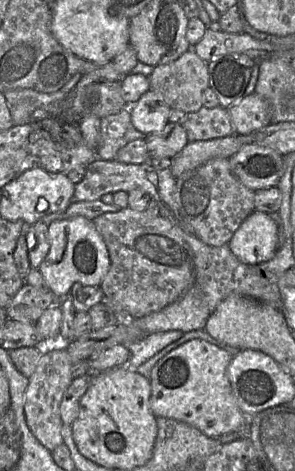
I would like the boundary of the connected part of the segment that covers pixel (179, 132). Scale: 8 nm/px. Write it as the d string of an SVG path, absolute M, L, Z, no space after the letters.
M170 122L161 132L147 135L145 141L149 159L154 157L173 158L189 142L184 127Z

